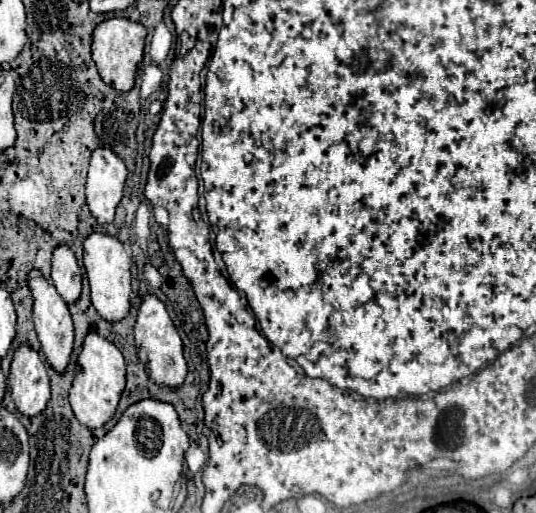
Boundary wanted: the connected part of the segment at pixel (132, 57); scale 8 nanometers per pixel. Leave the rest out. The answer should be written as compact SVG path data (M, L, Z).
M109 18L97 26L97 30L93 32L91 50L93 50L93 60L97 64L97 70L103 78L103 82L107 82L109 86L113 86L115 90L121 90L121 92L129 92L133 88L137 68L143 60L145 36L147 36L147 30L143 28L143 24L133 22L129 18Z

